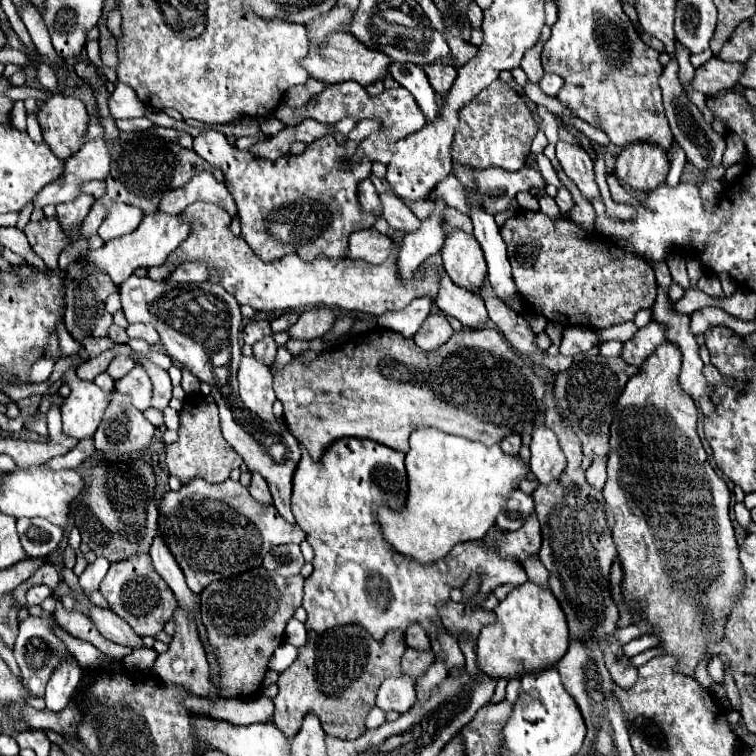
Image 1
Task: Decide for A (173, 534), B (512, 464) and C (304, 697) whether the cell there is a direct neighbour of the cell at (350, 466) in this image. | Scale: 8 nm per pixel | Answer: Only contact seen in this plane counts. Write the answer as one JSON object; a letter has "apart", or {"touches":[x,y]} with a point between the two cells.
{"A":{"touches":[302,530]},"B":{"touches":[400,508]},"C":{"touches":[348,624]}}

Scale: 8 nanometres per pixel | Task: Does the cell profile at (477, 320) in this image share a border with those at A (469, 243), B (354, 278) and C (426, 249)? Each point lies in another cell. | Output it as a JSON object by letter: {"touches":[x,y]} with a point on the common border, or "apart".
{"A":{"touches":[459,286]},"B":{"touches":[437,284]},"C":"apart"}

